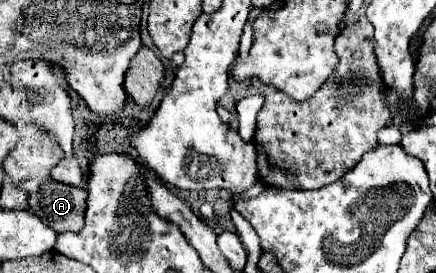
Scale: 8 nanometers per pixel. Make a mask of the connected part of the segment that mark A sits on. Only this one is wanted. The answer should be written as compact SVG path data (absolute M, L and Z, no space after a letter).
M47 180L45 184L41 184L41 188L37 192L29 194L29 210L59 234L61 232L79 232L83 228L83 218L85 218L85 200L87 200L85 188L73 188L69 184Z

